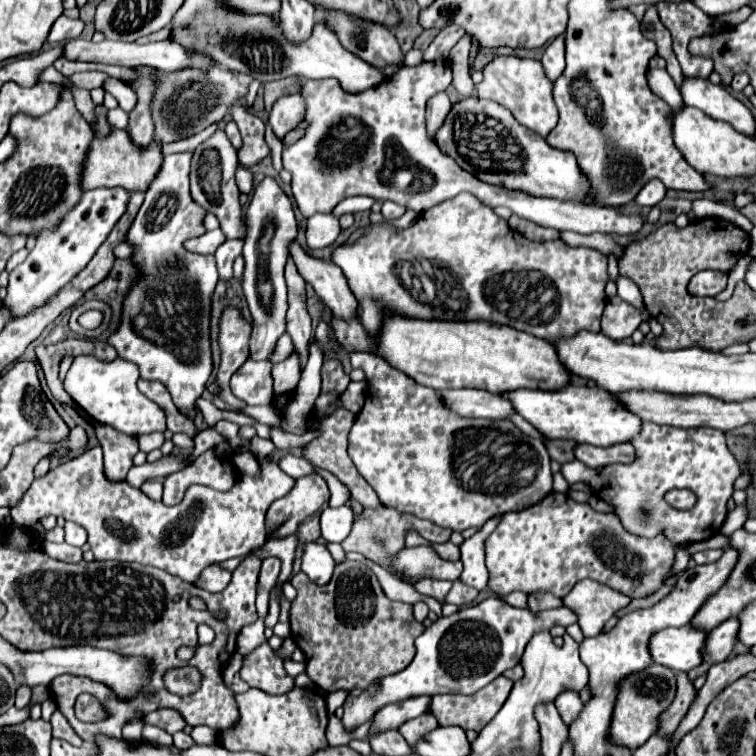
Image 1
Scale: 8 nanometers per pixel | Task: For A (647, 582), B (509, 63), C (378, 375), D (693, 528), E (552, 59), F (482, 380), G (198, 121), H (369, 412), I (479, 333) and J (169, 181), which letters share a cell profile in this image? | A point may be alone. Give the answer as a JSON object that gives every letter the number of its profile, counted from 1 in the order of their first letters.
{"A":1,"B":2,"C":3,"D":4,"E":5,"F":6,"G":7,"H":3,"I":6,"J":8}

